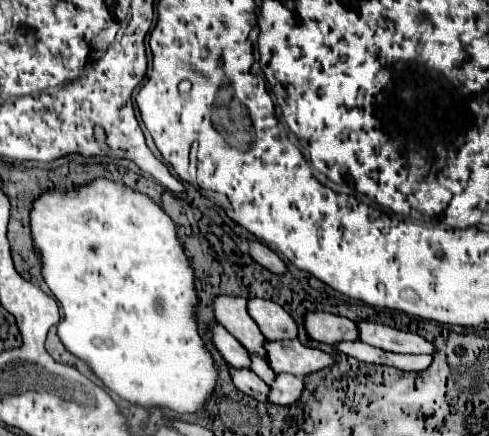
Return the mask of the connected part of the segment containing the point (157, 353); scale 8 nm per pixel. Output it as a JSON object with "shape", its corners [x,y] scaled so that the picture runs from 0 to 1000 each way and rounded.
{"shape":[[[196,406],[196,411],[180,415],[176,424],[160,424],[160,429],[135,433],[135,438],[102,433],[102,438],[82,443],[74,456],[65,456],[61,530],[65,530],[70,580],[74,580],[82,612],[86,612],[86,635],[131,713],[131,727],[119,741],[119,773],[123,773],[127,791],[147,814],[176,828],[176,837],[192,851],[192,860],[204,874],[213,874],[213,883],[225,897],[245,906],[266,929],[286,929],[299,938],[331,938],[331,943],[344,938],[344,943],[356,943],[368,952],[372,947],[405,947],[442,892],[446,842],[442,842],[442,828],[434,823],[429,805],[421,800],[421,782],[405,755],[409,686],[405,686],[405,667],[401,667],[401,612],[393,608],[393,594],[380,589],[380,571],[376,571],[376,557],[364,539],[364,521],[348,502],[348,493],[327,470],[319,470],[307,452],[299,452],[294,443],[274,438],[262,424],[241,424],[229,411]]]}

